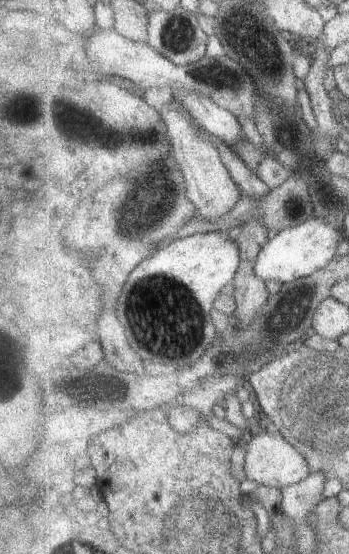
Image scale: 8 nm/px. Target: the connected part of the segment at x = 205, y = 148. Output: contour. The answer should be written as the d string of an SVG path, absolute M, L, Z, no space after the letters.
M168 104L161 110L168 124L169 137L173 155L178 159L182 172L187 180L187 193L190 200L198 205L200 216L208 220L219 219L227 215L245 197L237 180L222 158L220 147L205 139L193 120L181 110Z

